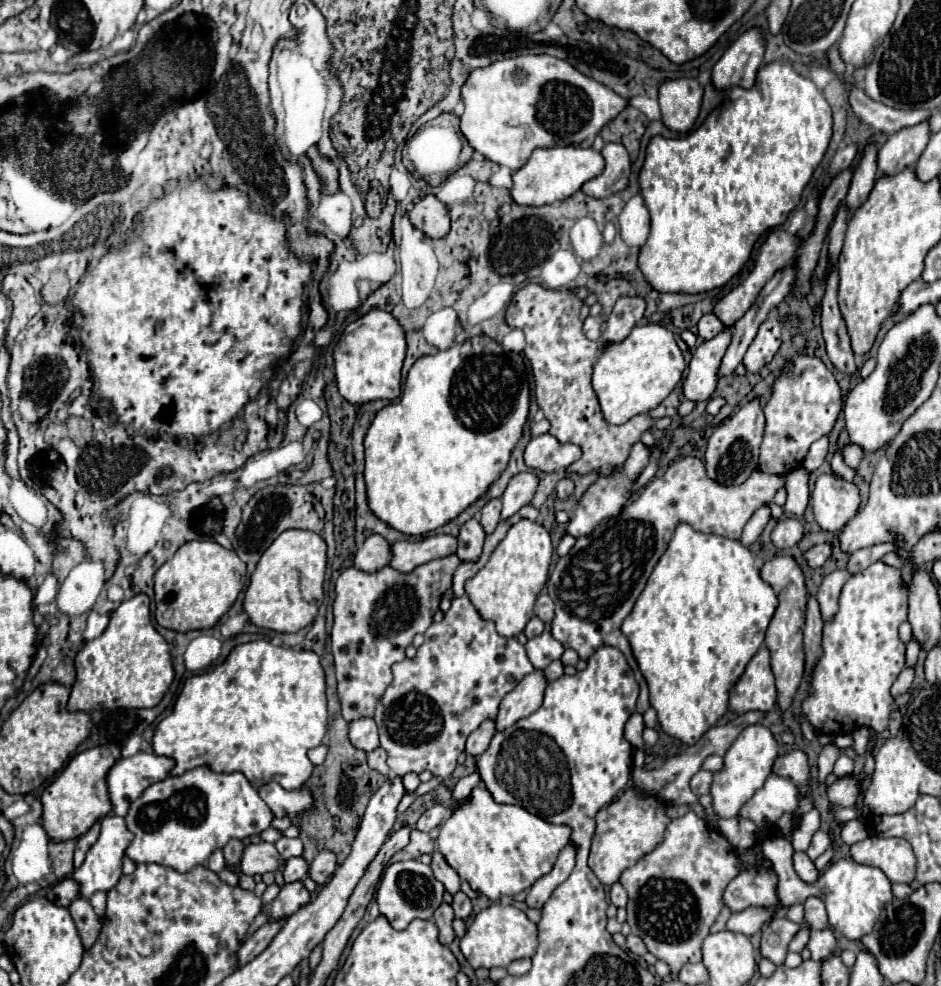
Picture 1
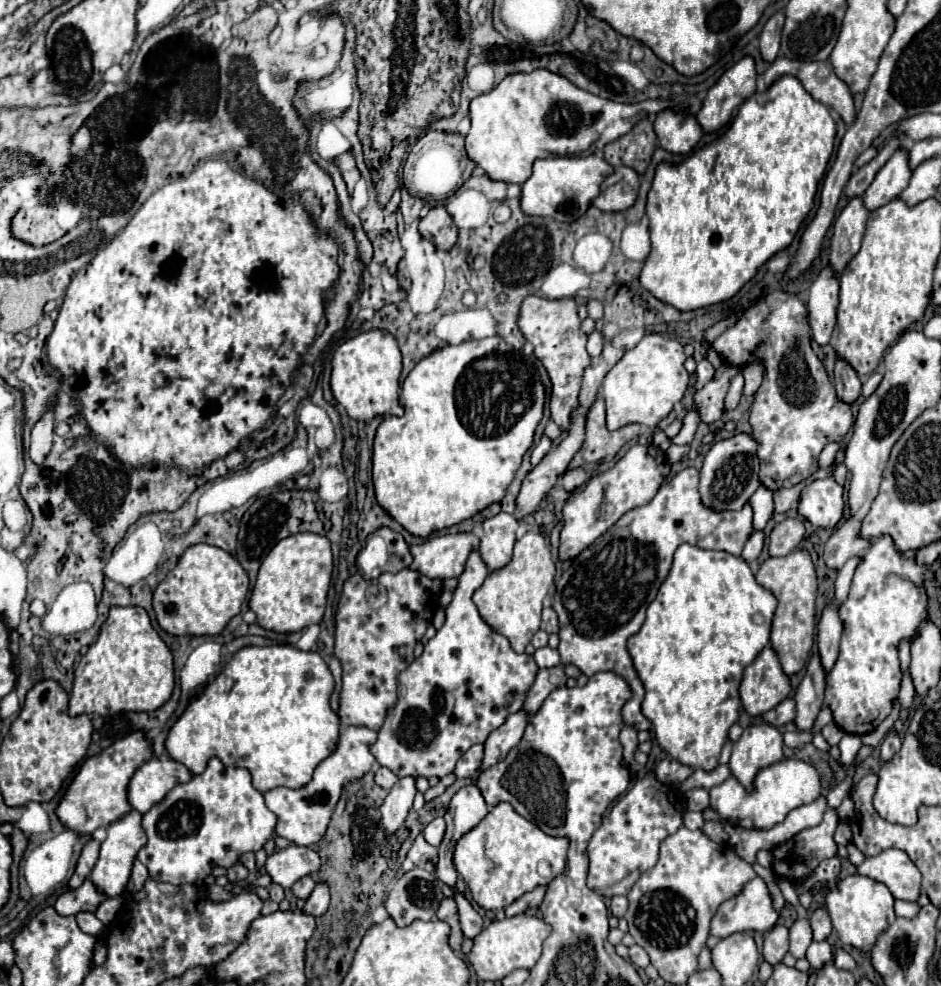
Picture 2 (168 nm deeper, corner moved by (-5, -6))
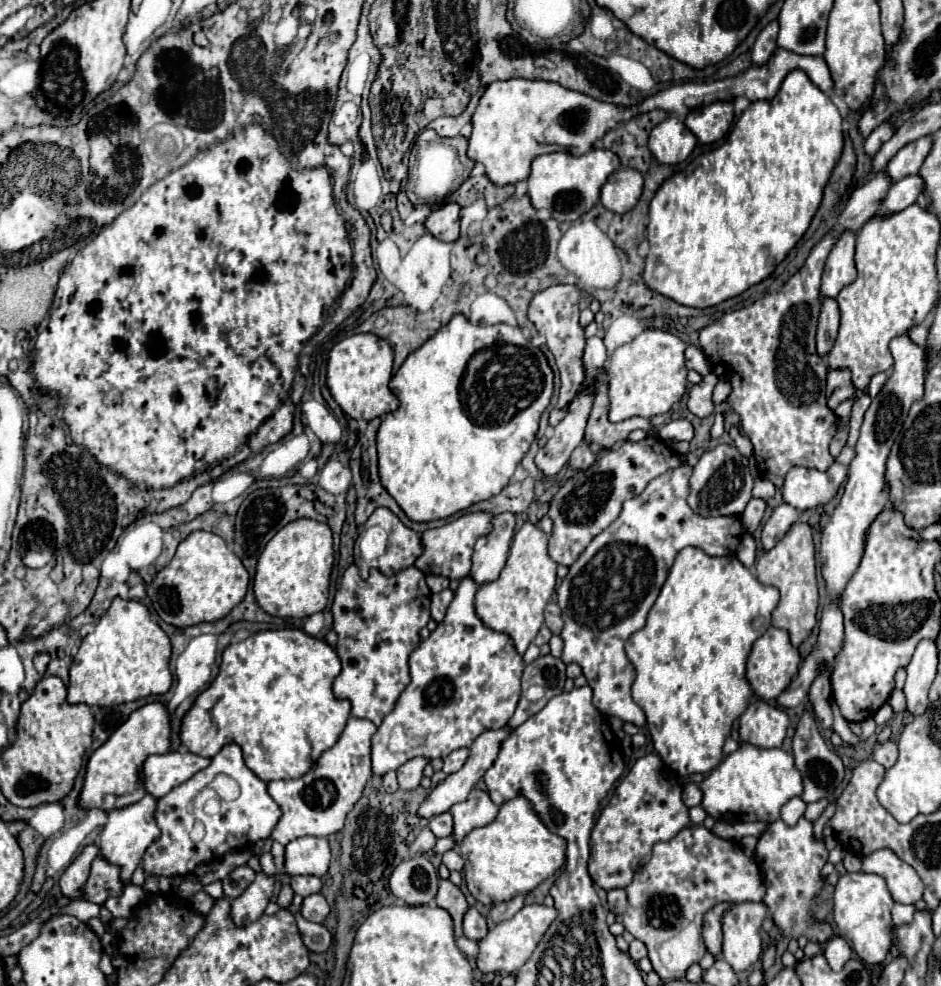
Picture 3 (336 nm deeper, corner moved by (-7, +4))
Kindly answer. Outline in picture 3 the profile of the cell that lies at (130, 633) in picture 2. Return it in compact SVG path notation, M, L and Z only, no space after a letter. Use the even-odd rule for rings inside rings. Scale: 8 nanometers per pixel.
M114 598L108 612L90 632L70 668L68 704L84 702L88 706L112 706L132 702L144 696L166 694L172 684L170 674L170 638L150 618L140 600Z

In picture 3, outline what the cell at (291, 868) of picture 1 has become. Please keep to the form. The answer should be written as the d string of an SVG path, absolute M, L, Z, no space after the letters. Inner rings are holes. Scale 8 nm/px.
M292 876L290 886L296 894L300 894L304 898L304 896L310 896L314 892L320 892L322 882L318 876Z

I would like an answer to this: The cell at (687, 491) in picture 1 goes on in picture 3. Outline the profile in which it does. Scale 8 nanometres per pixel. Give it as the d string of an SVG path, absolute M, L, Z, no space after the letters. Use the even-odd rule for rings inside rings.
M680 464L654 478L640 496L626 500L620 516L586 546L556 590L564 620L560 634L564 640L562 660L566 664L580 664L594 690L592 702L600 712L636 726L646 724L646 714L632 698L636 670L626 656L624 642L644 626L648 610L656 602L674 558L684 546L698 546L710 556L732 556L744 534L738 516L704 518L688 506L690 476L692 466Z

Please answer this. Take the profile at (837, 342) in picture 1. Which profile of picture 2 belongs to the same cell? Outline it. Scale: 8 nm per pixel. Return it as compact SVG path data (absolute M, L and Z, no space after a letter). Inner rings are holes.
M836 360L834 386L836 386L838 400L846 402L846 404L854 404L858 400L858 396L860 396L860 390L862 390L858 374L844 360Z

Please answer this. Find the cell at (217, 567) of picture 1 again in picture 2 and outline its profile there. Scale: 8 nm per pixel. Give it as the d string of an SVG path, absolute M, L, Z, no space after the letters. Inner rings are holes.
M194 544L154 590L152 608L160 628L172 636L216 636L240 612L248 586L248 574L232 554L210 544Z

